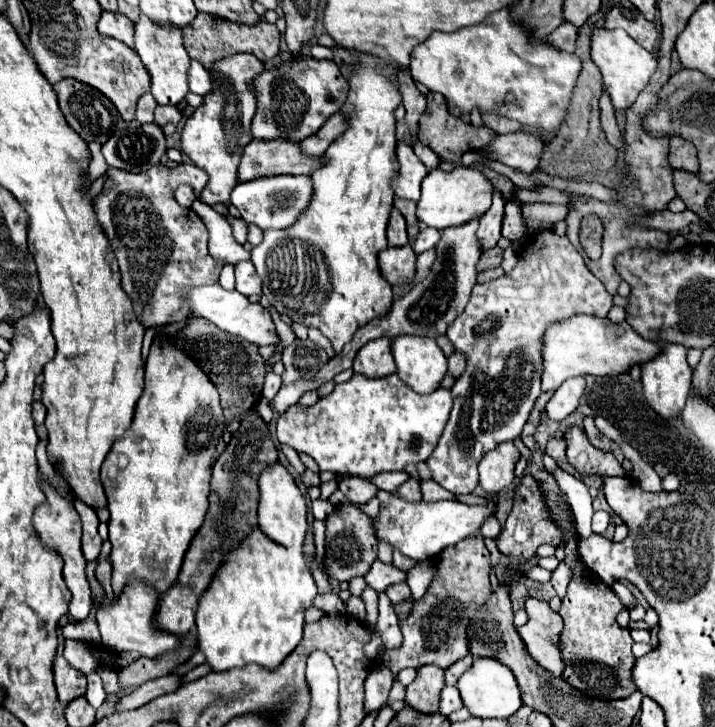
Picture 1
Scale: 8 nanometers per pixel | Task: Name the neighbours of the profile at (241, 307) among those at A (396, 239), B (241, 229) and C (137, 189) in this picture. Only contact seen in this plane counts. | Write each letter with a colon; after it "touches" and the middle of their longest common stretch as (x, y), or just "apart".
A: apart
B: apart
C: touches (191, 288)

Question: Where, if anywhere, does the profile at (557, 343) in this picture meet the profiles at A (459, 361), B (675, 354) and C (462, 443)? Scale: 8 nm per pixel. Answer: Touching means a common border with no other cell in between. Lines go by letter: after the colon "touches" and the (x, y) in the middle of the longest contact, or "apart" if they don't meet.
A: apart
B: touches (655, 356)
C: touches (545, 332)

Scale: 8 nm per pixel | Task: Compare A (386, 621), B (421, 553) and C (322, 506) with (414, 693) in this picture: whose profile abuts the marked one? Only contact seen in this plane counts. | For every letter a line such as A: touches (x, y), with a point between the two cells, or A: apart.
A: apart
B: apart
C: apart

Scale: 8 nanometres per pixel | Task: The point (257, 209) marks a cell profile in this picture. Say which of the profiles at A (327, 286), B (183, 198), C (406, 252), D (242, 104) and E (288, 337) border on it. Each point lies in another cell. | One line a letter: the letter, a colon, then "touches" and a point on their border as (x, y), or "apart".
A: touches (301, 214)
B: apart
C: apart
D: touches (231, 190)
E: apart

